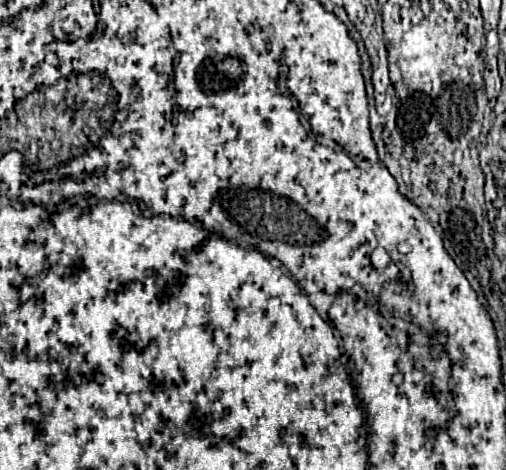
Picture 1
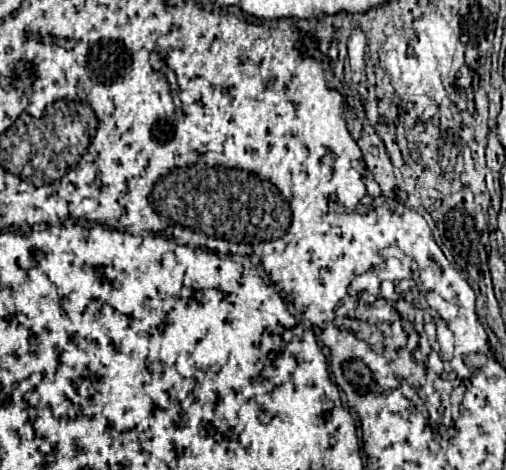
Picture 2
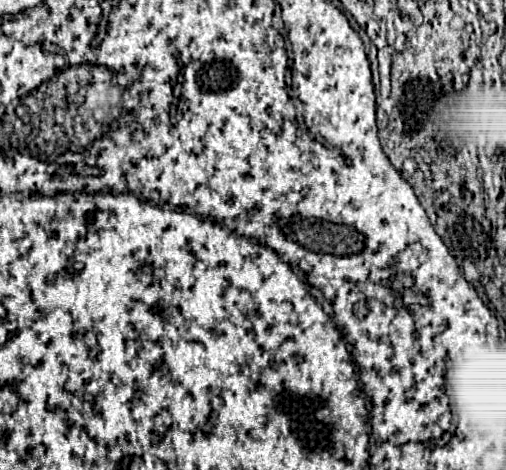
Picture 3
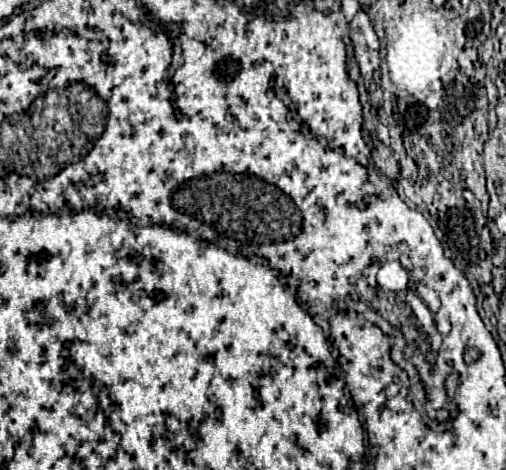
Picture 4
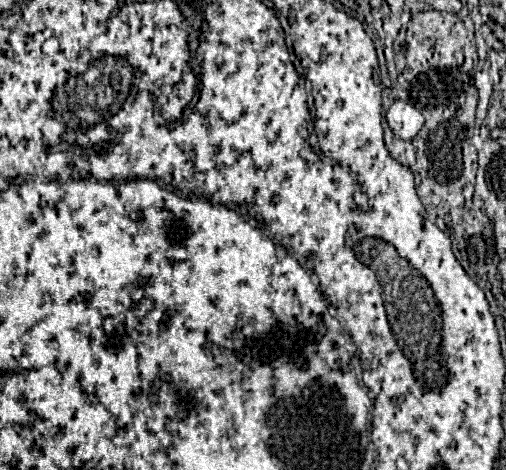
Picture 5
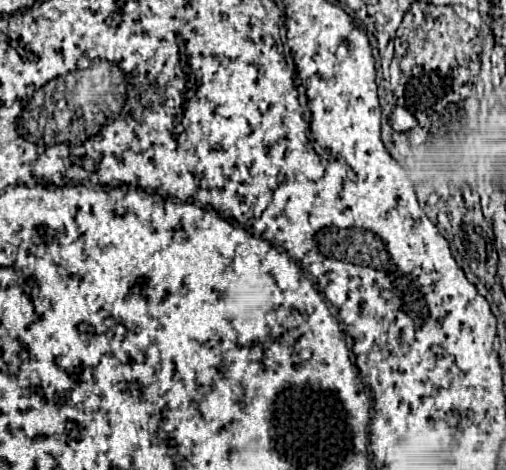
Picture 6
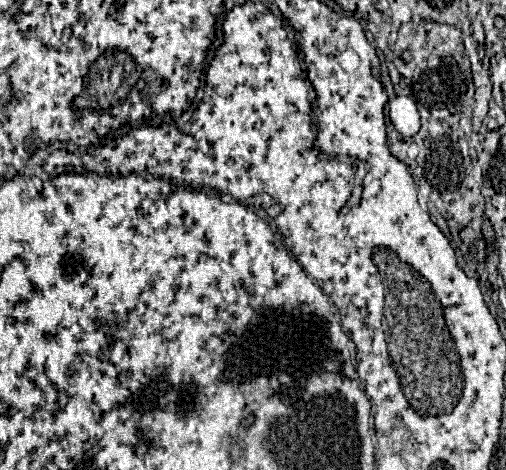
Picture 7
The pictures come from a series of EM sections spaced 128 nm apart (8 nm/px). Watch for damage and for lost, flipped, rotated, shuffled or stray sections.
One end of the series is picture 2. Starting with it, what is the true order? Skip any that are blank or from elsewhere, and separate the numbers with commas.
2, 4, 1, 3, 6, 5, 7

